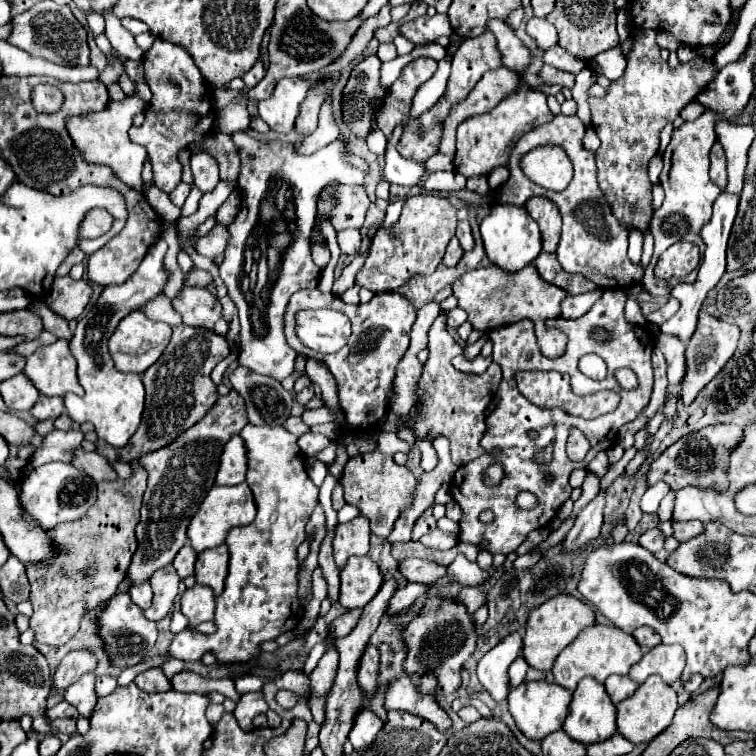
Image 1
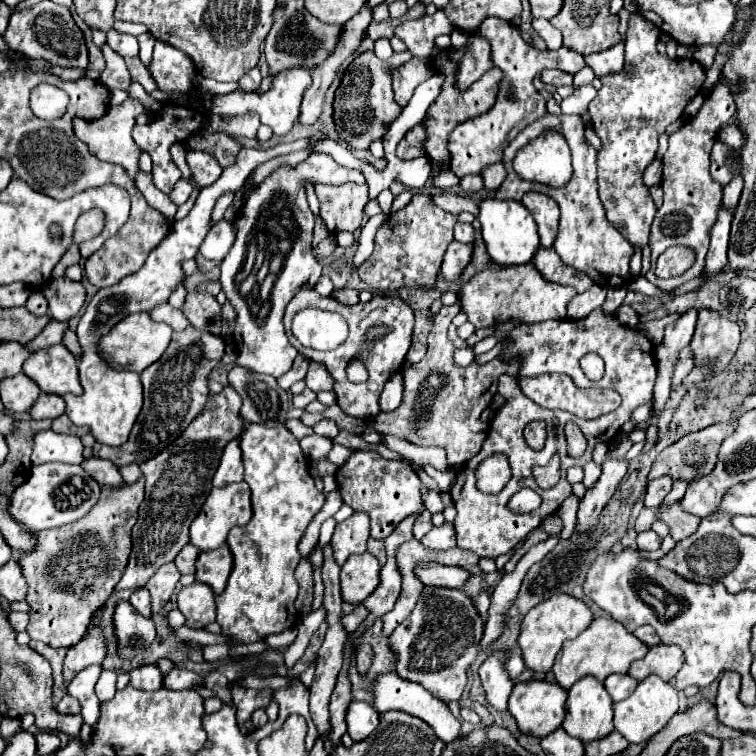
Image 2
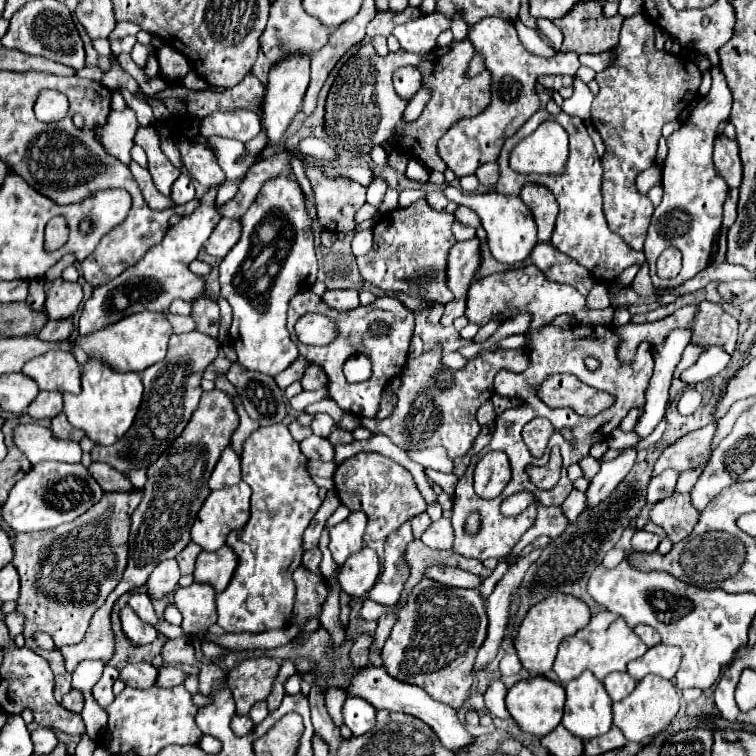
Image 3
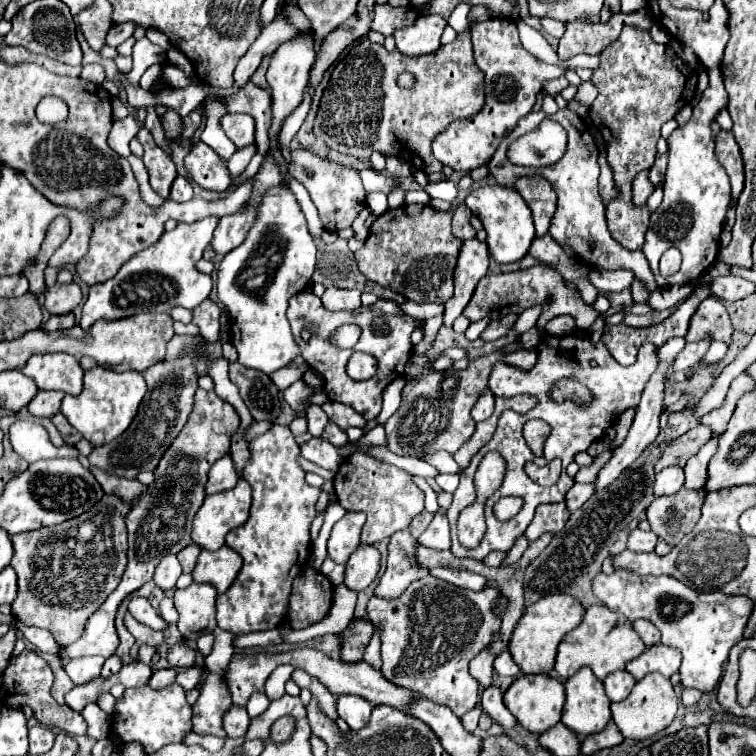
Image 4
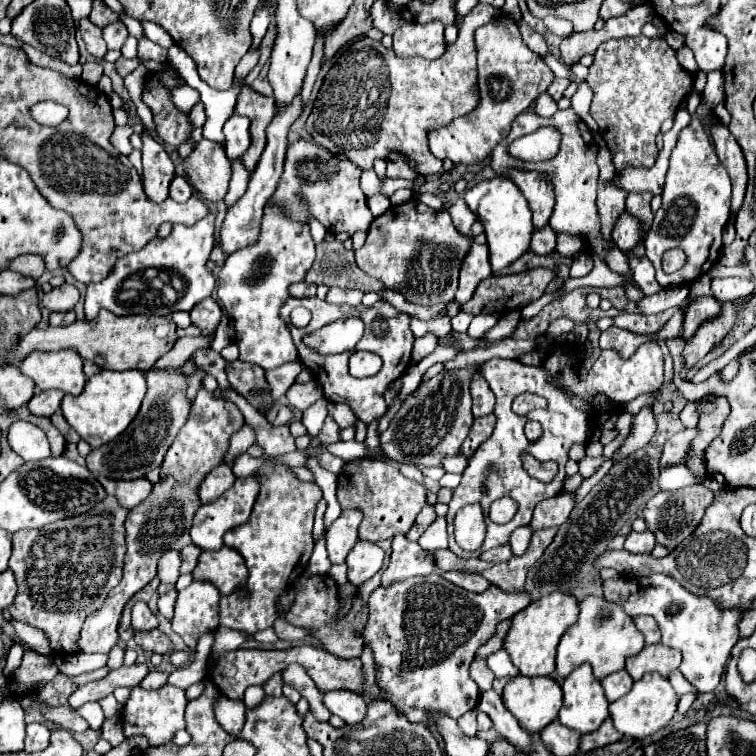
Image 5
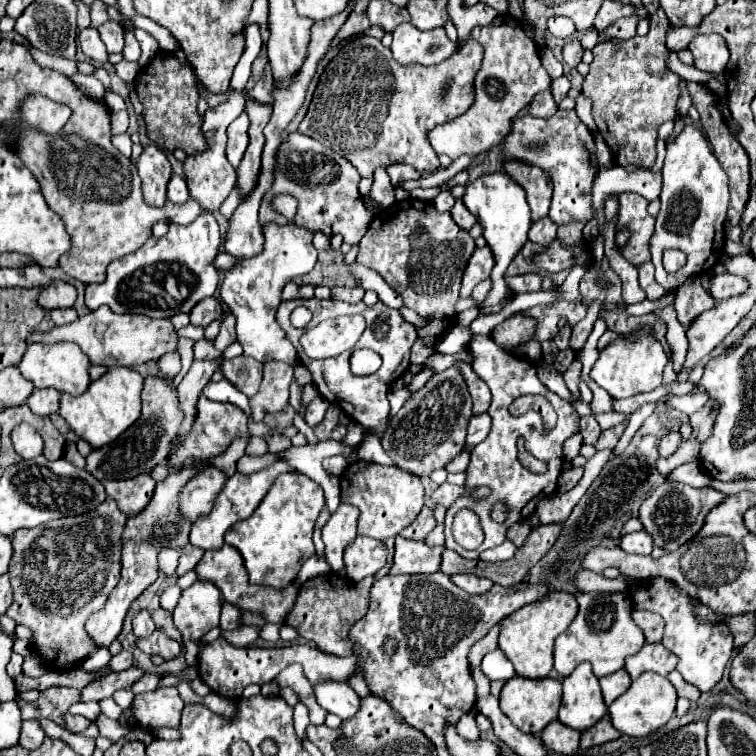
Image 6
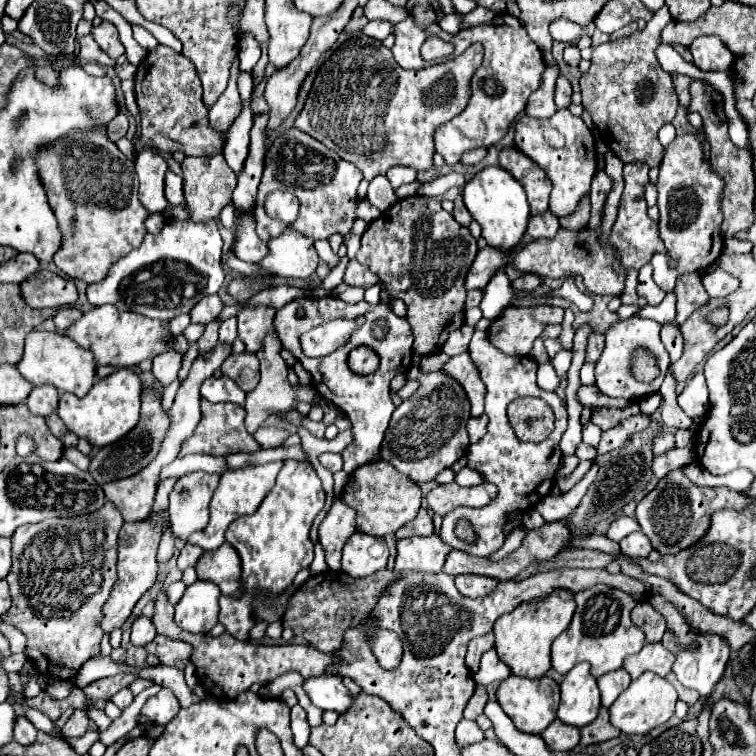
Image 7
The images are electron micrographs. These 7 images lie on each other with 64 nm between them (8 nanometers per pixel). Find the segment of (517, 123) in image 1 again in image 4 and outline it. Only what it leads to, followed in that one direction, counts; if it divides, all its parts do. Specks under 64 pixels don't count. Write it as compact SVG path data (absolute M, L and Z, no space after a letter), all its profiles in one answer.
M492 18L472 26L472 42L476 54L476 66L484 74L486 102L480 112L454 120L444 132L432 140L434 158L448 164L454 170L474 170L490 162L500 140L512 130L512 126L532 110L536 96L542 92L544 82L562 76L560 66L550 66L532 56L520 44L514 20Z

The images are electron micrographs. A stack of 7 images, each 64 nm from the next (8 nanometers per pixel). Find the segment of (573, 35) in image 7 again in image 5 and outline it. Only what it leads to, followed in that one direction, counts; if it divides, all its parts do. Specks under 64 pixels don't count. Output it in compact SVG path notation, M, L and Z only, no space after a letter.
M548 16L548 18L544 18L544 24L552 34L558 34L562 38L568 38L568 34L572 34L572 22L570 20L564 20L558 16Z

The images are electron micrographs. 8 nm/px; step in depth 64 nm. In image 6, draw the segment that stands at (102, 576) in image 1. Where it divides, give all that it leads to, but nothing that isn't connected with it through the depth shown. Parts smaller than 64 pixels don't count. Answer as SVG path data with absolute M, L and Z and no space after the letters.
M106 498L104 504L100 504L100 508L94 508L90 514L52 520L36 528L22 528L12 536L14 556L8 574L14 592L14 602L8 608L6 616L10 616L16 624L30 628L32 650L44 656L44 664L58 668L52 672L68 672L76 664L80 664L88 654L98 650L96 644L88 640L84 624L90 614L104 608L110 590L120 580L120 550L122 550L120 536L124 524L126 516L118 510L112 498Z

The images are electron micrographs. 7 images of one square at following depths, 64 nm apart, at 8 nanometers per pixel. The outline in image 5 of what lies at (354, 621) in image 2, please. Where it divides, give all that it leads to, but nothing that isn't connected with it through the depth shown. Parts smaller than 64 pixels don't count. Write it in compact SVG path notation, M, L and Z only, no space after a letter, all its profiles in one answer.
M432 572L430 576L416 576L412 580L400 580L384 588L382 584L370 594L368 608L368 624L364 626L362 638L364 646L374 652L376 662L376 686L388 692L386 700L390 700L400 714L408 718L408 722L424 724L432 734L436 734L440 748L444 750L444 742L440 732L436 732L434 716L452 716L460 718L468 710L476 708L480 692L476 682L468 676L468 668L474 660L474 652L480 644L484 644L496 630L496 624L512 618L516 612L526 608L532 602L528 592L500 592L500 588L490 586L482 594L472 594L456 584L444 580L442 574Z

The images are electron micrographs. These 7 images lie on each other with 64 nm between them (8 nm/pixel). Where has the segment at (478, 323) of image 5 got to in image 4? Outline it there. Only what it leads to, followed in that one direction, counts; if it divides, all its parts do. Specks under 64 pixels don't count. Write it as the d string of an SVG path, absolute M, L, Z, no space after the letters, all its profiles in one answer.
M484 318L484 320L478 320L478 322L472 322L468 328L466 328L466 332L464 332L464 336L468 338L468 340L476 340L482 332L484 332L484 328L490 324L490 320L488 318Z

